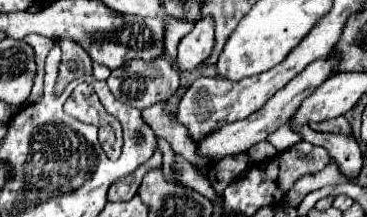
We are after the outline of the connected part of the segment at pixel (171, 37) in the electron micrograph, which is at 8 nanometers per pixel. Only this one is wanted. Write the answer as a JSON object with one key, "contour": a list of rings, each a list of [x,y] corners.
{"contour":[[[166,17],[166,57],[170,57],[174,61],[174,53],[176,47],[180,43],[180,39],[192,29],[192,25],[186,25],[182,21],[170,21],[170,17]]]}

